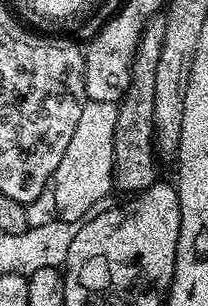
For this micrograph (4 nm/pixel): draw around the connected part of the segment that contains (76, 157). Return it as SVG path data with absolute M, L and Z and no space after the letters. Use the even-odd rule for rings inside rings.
M85 99L82 115L78 117L78 126L74 129L74 138L70 138L70 146L66 146L66 154L62 154L62 162L58 162L58 170L50 181L50 196L52 192L52 204L56 207L55 215L59 219L66 222L83 221L97 207L95 204L99 200L106 199L108 191L113 191L114 126L118 126L118 107L116 104Z

